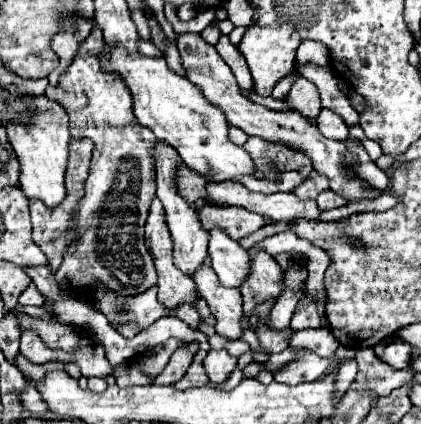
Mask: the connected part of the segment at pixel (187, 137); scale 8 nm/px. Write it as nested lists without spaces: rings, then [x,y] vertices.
[[[109,47],[107,61],[103,61],[103,71],[117,71],[131,95],[133,95],[133,111],[141,125],[149,127],[157,139],[169,143],[177,149],[179,157],[187,167],[197,171],[211,181],[229,181],[241,175],[259,177],[263,175],[251,155],[241,147],[229,141],[227,135],[227,119],[219,107],[215,107],[199,87],[195,87],[187,77],[173,73],[165,59],[151,59],[145,55],[129,55],[123,47]]]

